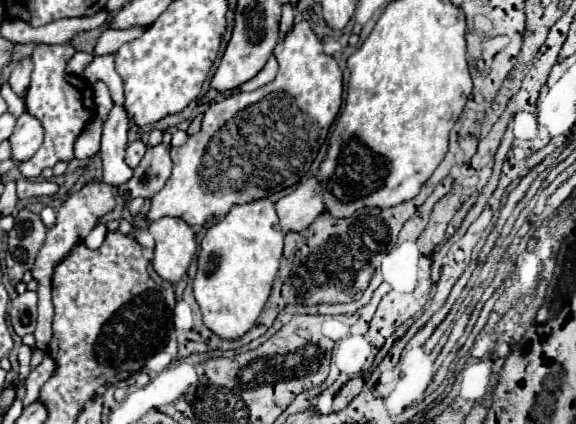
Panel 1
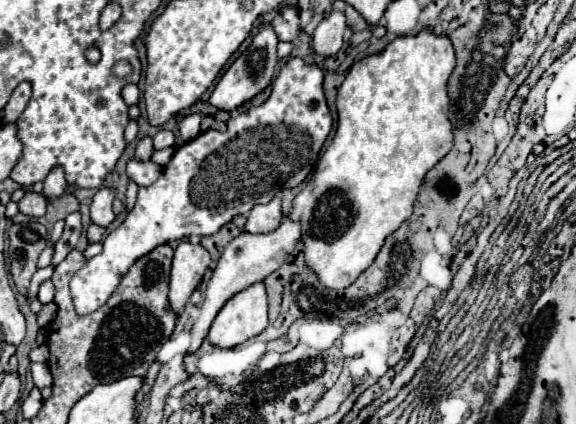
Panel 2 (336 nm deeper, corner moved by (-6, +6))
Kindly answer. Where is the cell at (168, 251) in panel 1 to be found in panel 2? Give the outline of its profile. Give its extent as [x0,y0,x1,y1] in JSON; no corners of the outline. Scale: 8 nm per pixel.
[169,241,211,313]

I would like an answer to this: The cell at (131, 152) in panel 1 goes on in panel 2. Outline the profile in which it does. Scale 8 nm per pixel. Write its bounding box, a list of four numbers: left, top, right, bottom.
[135,137,153,161]

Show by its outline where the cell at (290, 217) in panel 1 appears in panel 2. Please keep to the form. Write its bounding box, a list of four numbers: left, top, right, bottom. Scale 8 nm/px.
[187,217,301,353]

